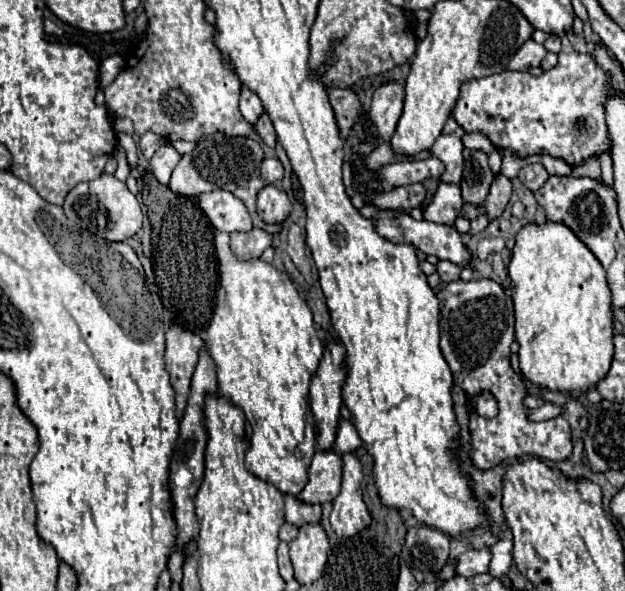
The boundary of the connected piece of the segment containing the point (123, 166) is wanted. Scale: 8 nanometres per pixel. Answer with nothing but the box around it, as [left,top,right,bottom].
[114,148,130,182]

